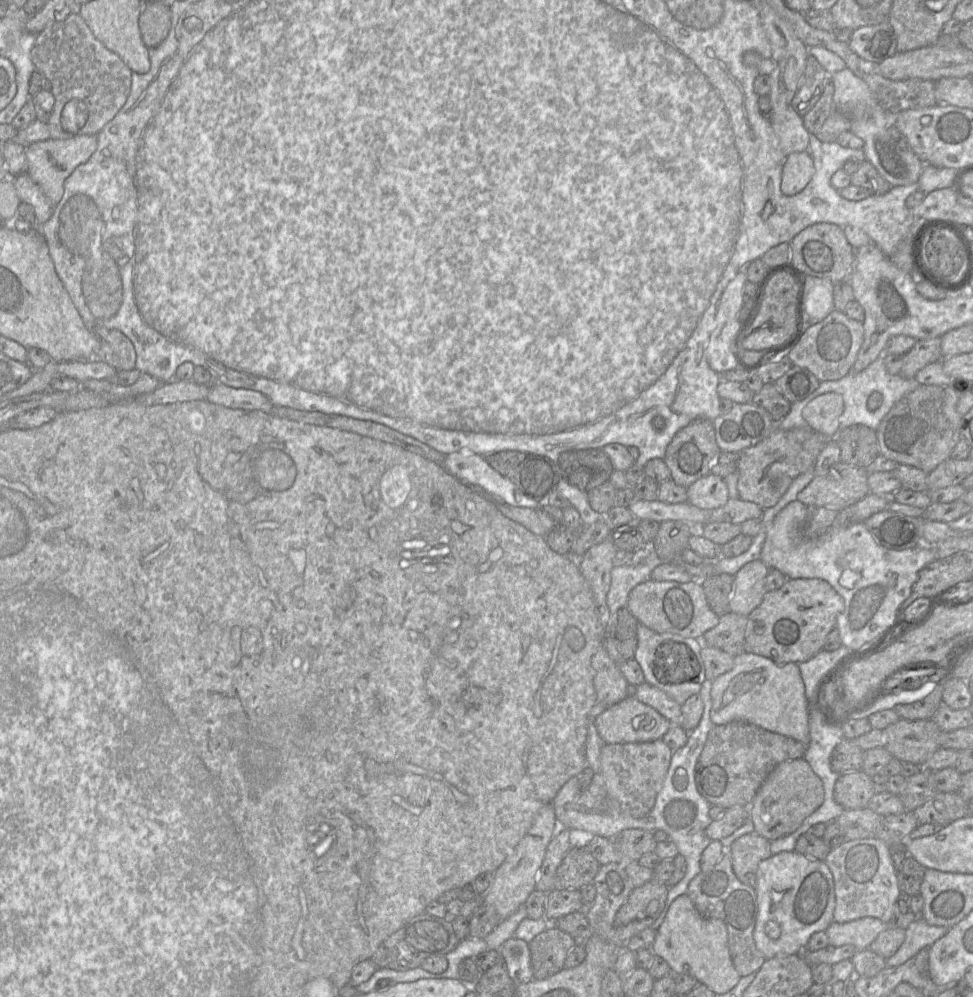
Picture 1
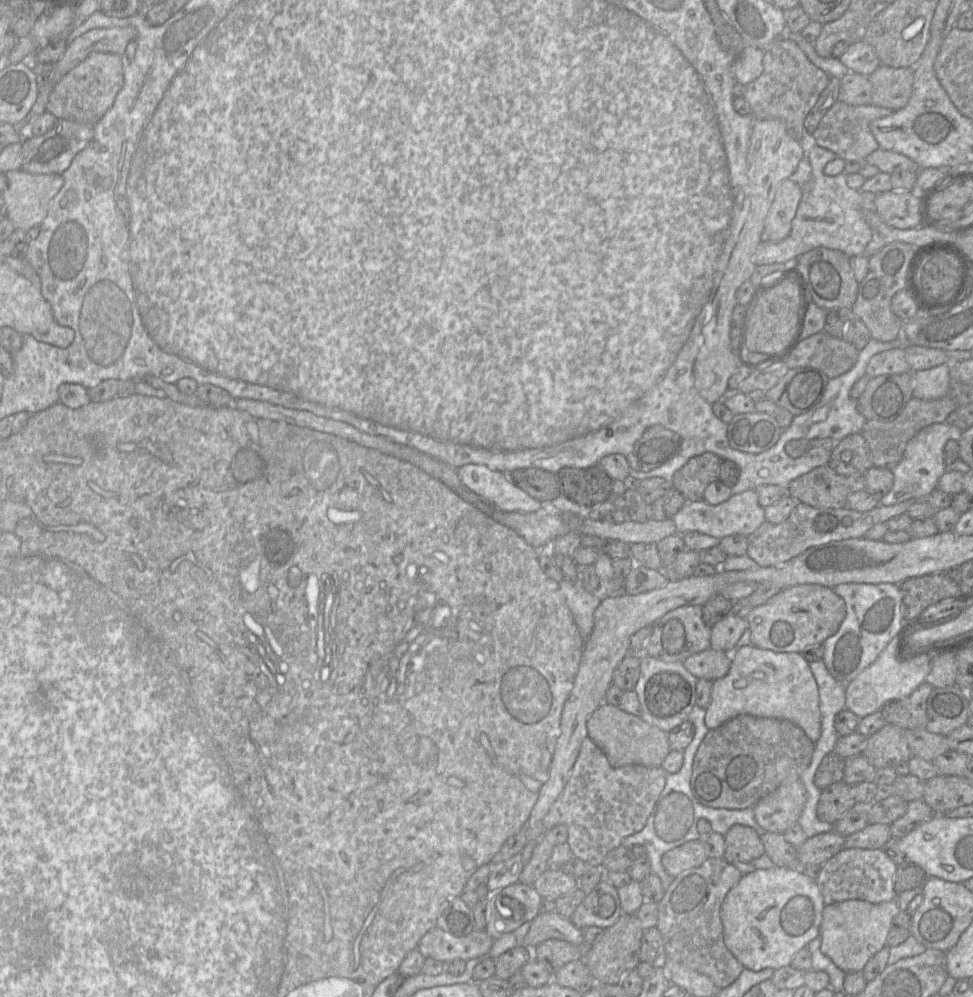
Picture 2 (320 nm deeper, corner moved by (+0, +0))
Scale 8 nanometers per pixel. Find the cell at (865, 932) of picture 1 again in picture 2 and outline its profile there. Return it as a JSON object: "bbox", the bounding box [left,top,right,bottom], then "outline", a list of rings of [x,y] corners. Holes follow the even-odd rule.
{"bbox":[819,899,900,973],"outline":[[[897,899],[885,903],[846,900],[826,905],[819,933],[822,938],[821,952],[846,973],[863,971],[870,958],[887,946],[892,921],[900,911]]]}

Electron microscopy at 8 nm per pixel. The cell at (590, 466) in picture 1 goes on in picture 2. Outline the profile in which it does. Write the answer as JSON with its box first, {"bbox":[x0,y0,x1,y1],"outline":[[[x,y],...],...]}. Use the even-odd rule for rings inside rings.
{"bbox":[557,464,614,510],"outline":[[[600,464],[566,467],[557,472],[560,496],[591,510],[612,501],[614,479]]]}

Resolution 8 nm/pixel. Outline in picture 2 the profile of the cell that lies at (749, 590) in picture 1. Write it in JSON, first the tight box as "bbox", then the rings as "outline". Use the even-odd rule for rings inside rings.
{"bbox":[710,613,747,653],"outline":[[[730,613],[710,628],[710,648],[732,653],[746,629],[747,618],[740,618]]]}

